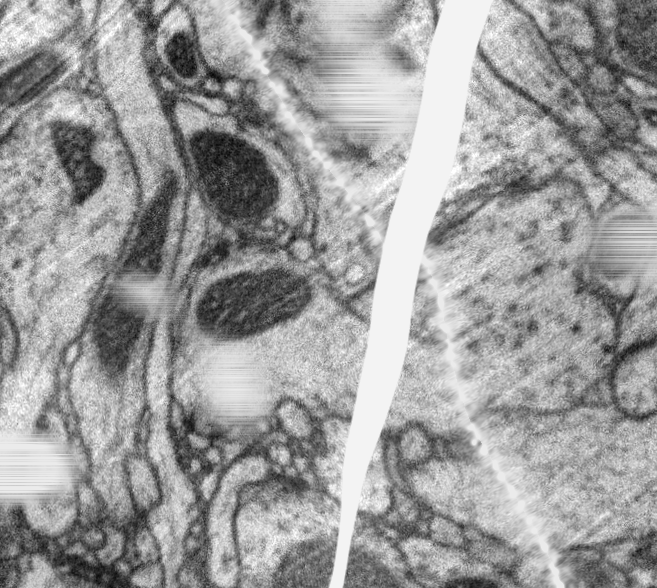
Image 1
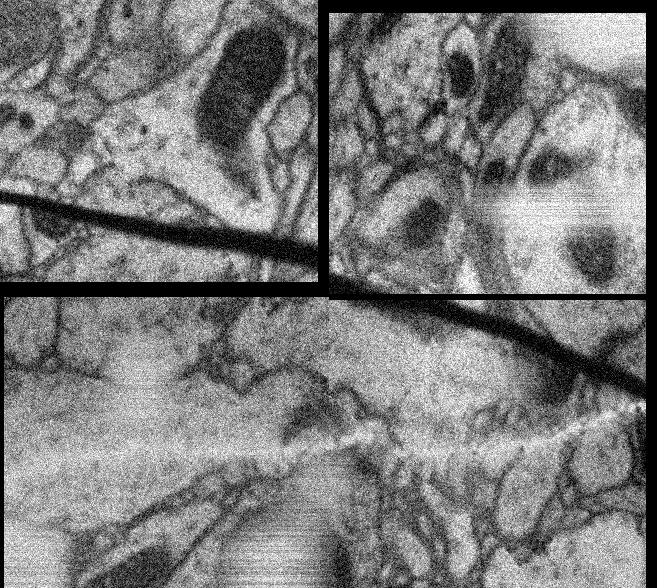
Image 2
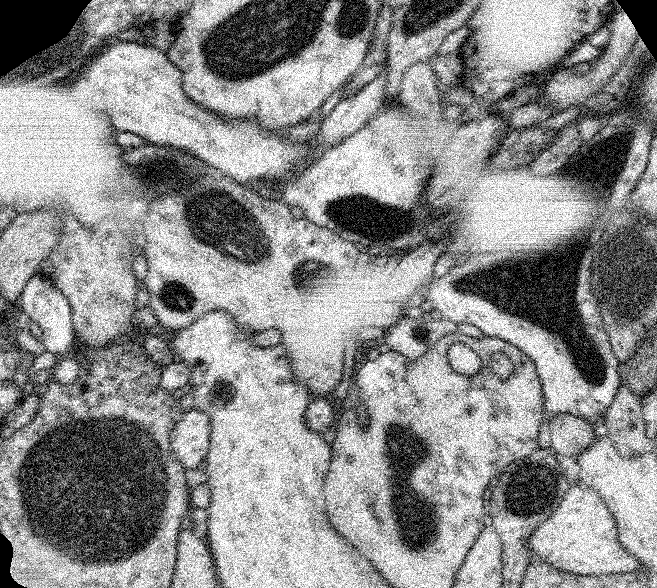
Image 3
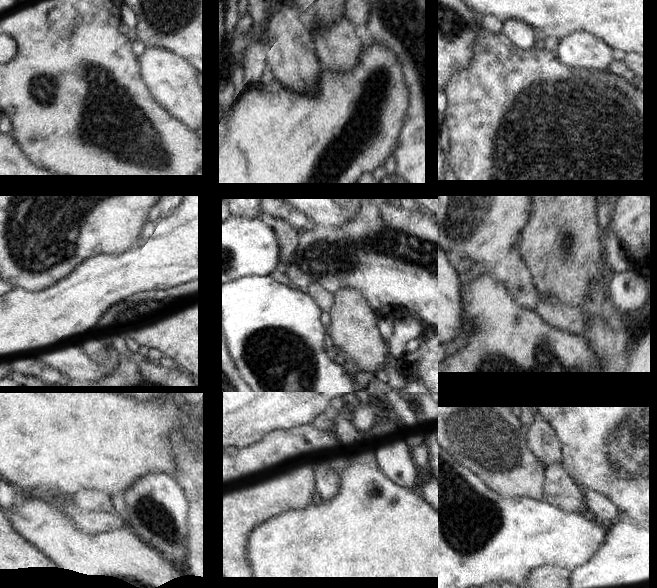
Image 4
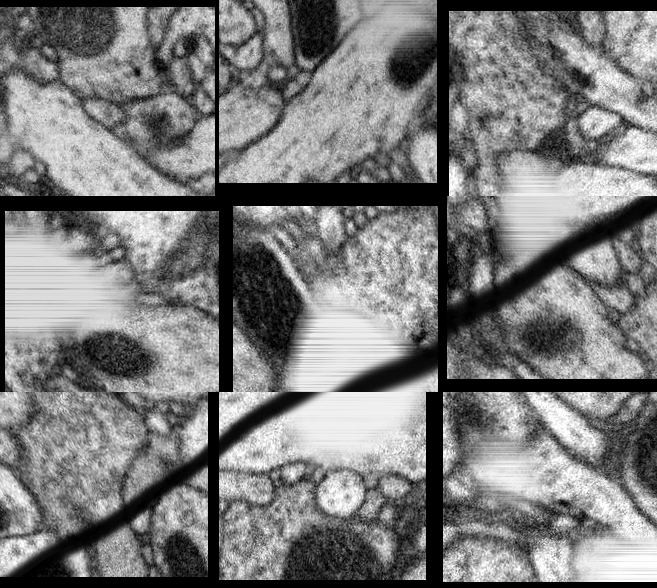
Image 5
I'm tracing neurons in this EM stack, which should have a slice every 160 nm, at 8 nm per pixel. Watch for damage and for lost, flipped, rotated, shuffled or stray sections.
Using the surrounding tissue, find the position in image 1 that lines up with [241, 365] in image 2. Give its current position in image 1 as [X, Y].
[420, 405]

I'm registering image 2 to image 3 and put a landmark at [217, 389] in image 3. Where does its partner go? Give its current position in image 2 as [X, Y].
[324, 427]

